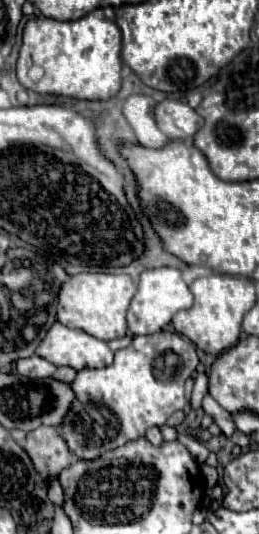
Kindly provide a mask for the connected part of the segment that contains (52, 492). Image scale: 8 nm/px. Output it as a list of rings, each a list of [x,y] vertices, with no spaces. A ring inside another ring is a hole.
[[[53,481],[53,483],[49,485],[47,493],[49,493],[49,499],[51,499],[51,503],[53,503],[53,505],[57,505],[57,507],[63,507],[65,499],[63,499],[63,487],[59,485],[59,481]]]

